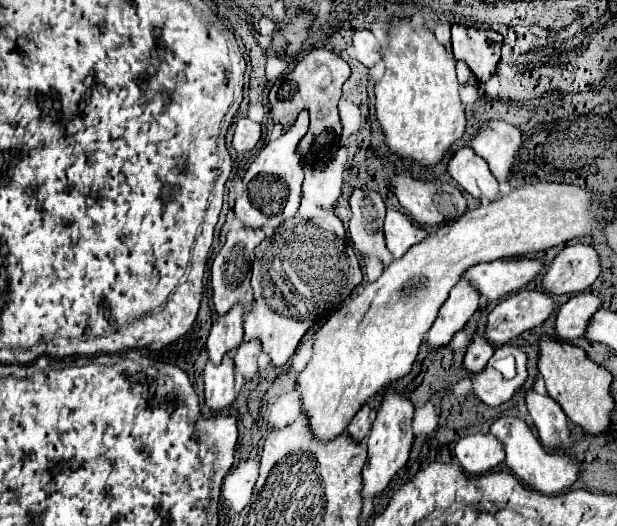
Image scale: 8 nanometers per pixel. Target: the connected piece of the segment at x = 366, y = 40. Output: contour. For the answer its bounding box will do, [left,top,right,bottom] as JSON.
[353,29,381,67]

